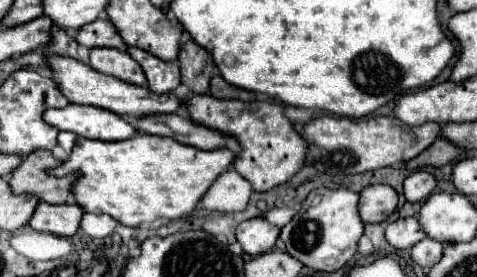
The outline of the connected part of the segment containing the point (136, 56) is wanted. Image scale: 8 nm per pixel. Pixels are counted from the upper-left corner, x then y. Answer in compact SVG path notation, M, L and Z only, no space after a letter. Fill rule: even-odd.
M127 46L127 54L135 62L139 62L139 66L143 68L147 76L149 90L153 90L155 94L167 94L179 86L179 64L177 62L165 62L135 46Z

